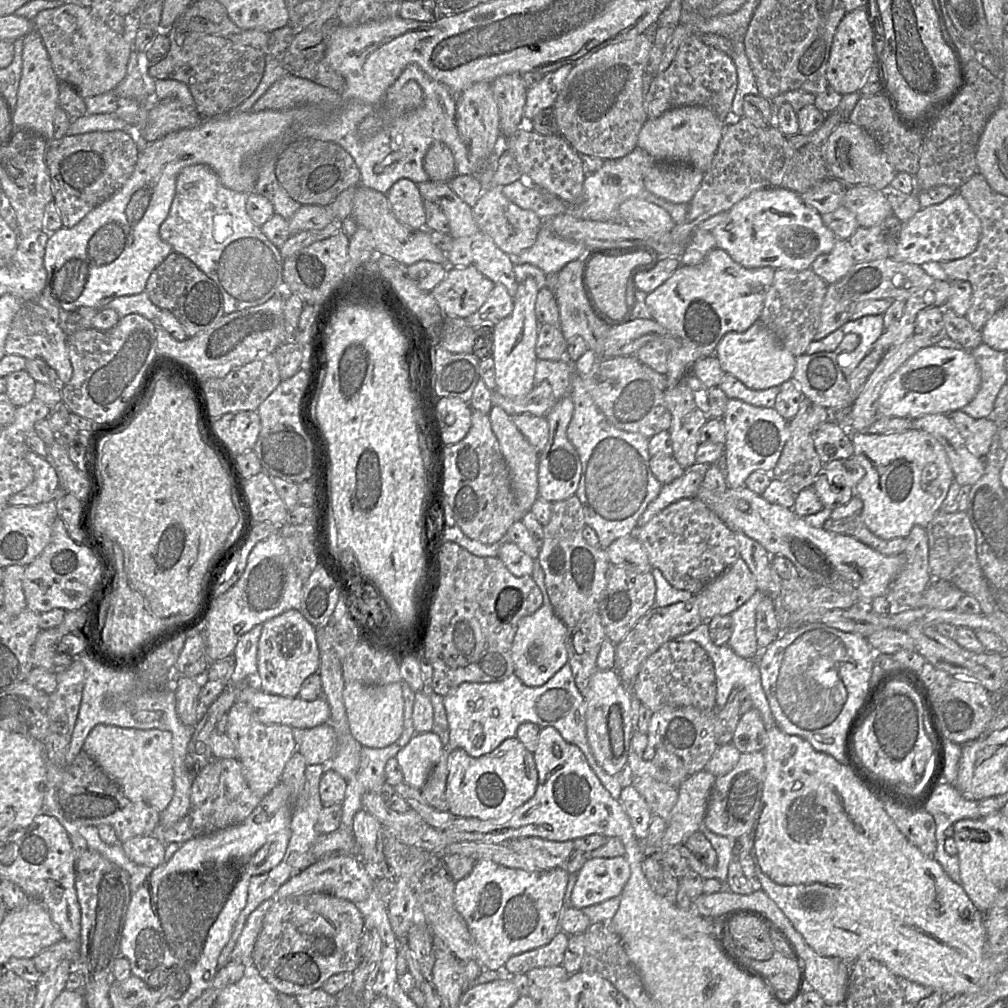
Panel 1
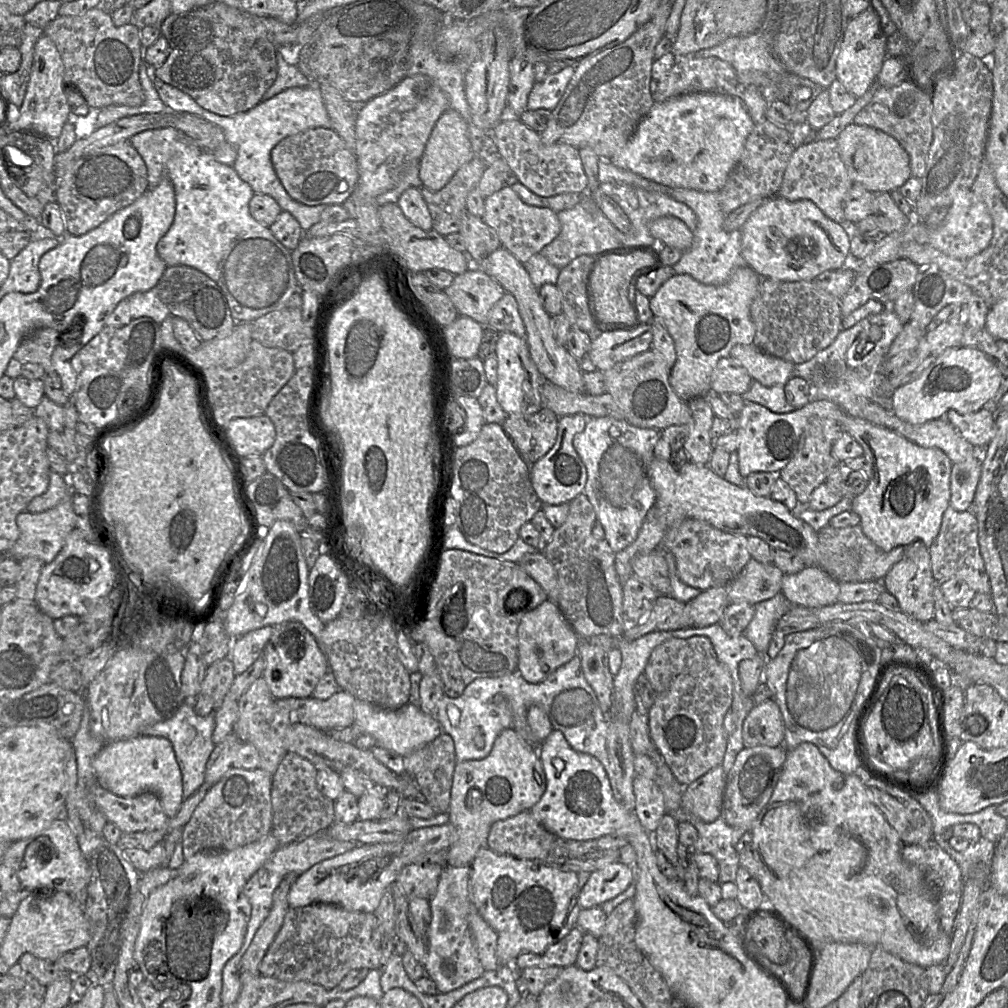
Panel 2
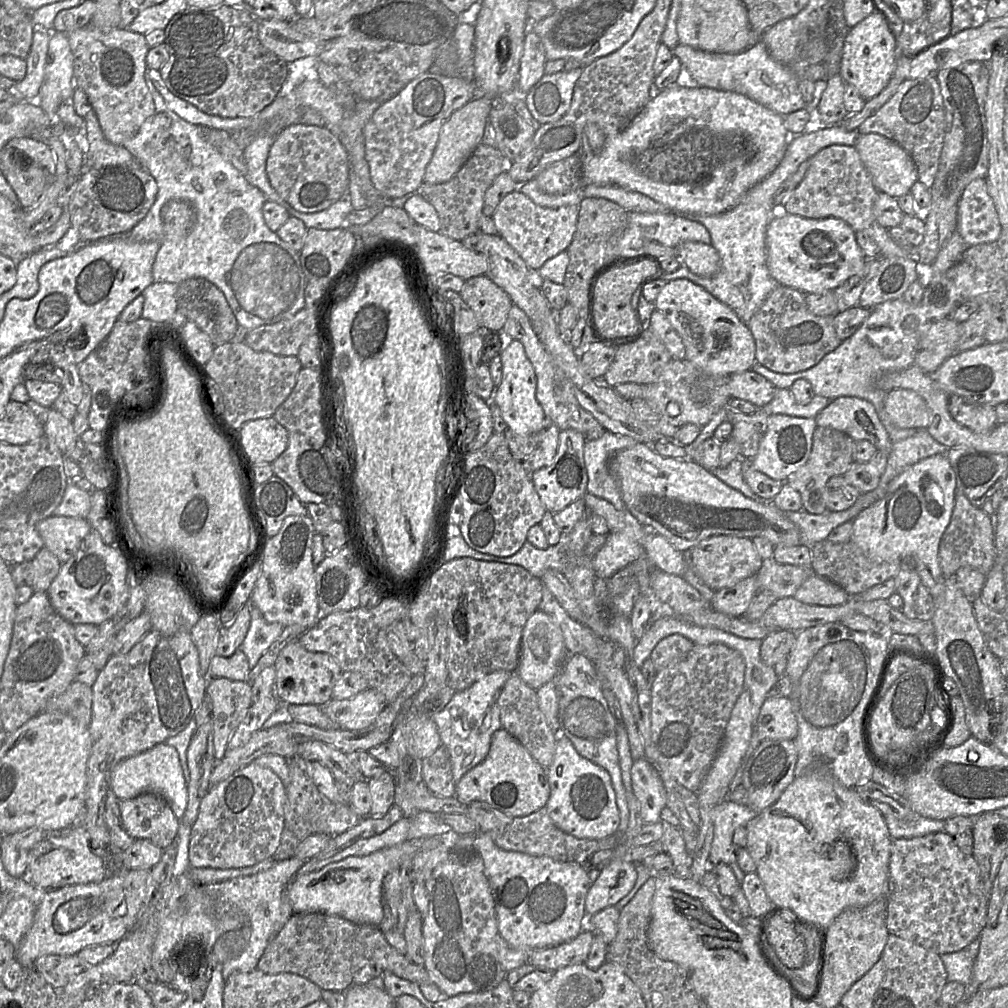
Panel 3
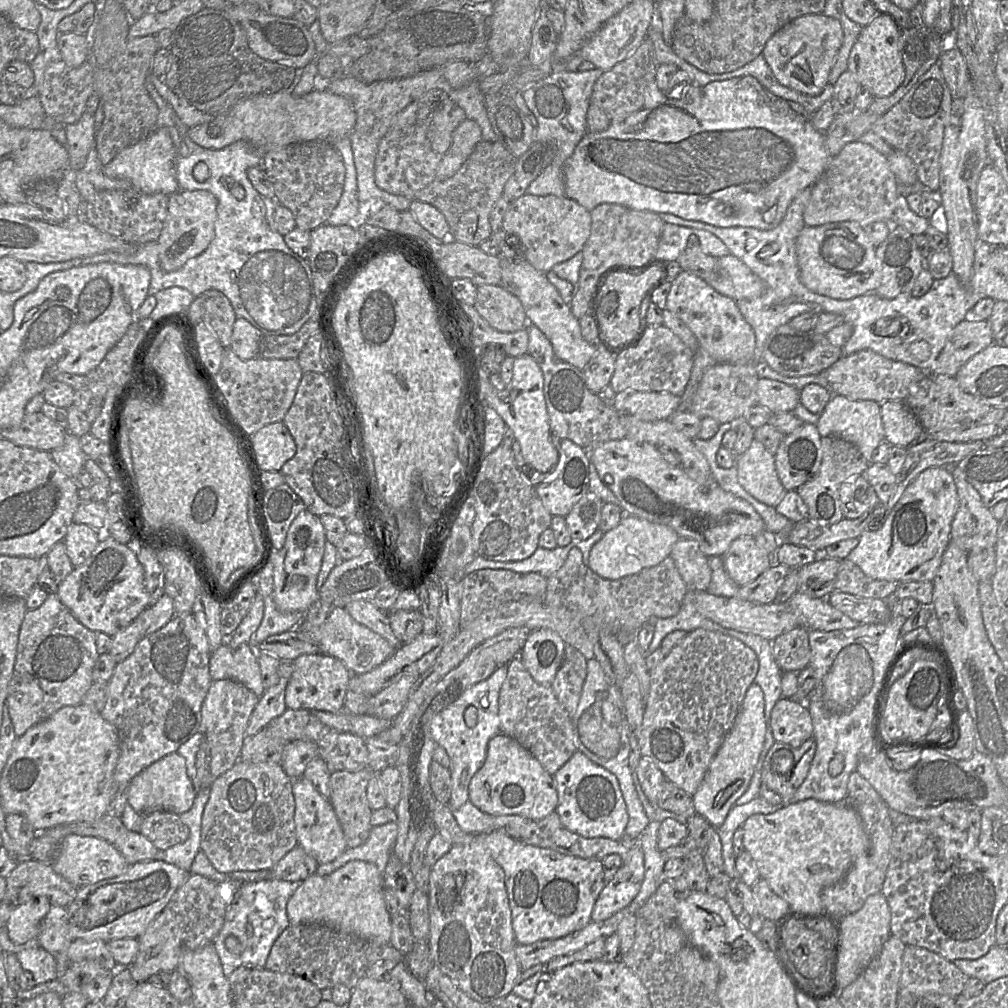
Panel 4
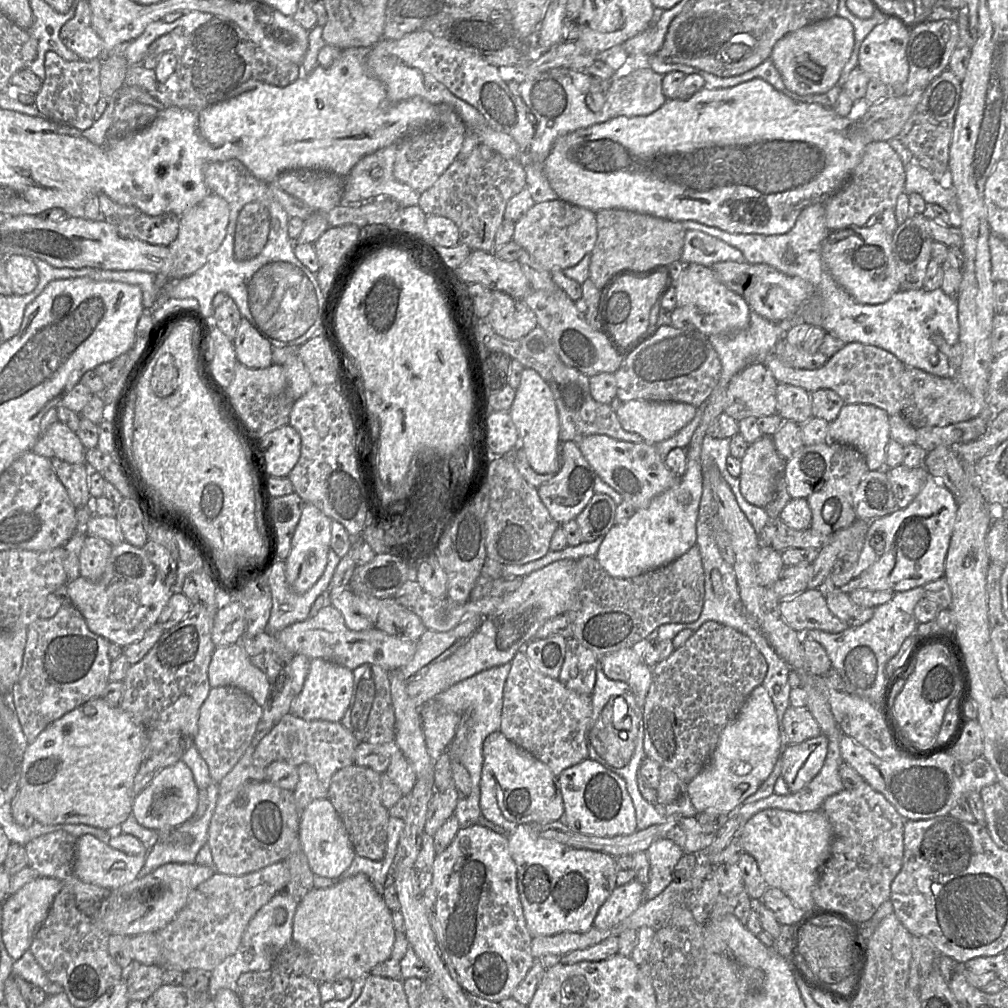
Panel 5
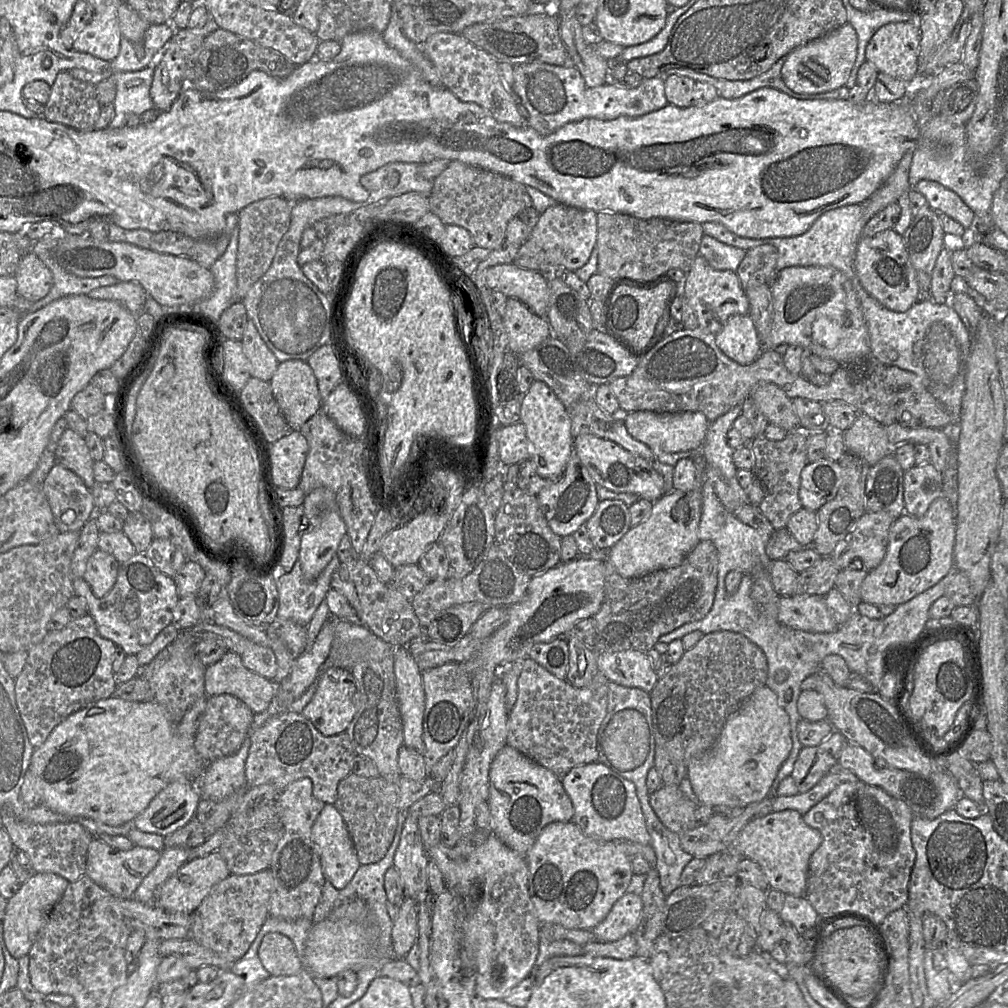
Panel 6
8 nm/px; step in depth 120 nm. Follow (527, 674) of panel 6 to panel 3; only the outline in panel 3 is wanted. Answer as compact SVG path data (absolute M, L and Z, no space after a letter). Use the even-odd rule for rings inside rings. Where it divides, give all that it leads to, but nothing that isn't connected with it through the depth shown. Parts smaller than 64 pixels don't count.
M517 672L506 681L497 699L501 728L514 736L542 767L548 768L554 758L558 735L549 727L537 699L536 690L527 685Z

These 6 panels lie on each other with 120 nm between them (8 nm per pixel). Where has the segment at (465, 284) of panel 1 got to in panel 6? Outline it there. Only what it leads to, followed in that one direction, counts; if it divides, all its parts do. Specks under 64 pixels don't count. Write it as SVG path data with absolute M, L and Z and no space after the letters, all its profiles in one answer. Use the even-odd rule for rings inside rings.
M508 298L503 316L509 349L516 355L534 349L552 335L548 321L516 298Z

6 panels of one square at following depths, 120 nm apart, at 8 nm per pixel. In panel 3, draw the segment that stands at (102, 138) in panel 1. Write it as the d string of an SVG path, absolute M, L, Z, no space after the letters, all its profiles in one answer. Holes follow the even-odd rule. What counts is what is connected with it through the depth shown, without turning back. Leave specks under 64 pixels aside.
M140 164L84 168L68 201L71 226L82 243L129 233L149 212L156 200L158 185Z

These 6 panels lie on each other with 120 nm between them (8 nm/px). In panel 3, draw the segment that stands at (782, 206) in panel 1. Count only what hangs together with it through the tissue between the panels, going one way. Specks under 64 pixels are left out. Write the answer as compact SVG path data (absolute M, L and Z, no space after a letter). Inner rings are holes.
M779 213L766 231L767 266L780 286L794 288L805 294L834 291L864 268L868 258L856 241L856 232L844 220L828 217L805 218Z

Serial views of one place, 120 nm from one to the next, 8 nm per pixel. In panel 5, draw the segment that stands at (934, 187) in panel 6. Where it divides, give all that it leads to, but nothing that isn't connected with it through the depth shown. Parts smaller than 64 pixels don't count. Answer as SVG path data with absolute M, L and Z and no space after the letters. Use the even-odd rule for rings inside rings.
M913 158L905 166L904 192L908 195L918 193L927 204L938 204L948 213L951 226L959 228L960 209L955 191L942 186L927 169L914 163Z

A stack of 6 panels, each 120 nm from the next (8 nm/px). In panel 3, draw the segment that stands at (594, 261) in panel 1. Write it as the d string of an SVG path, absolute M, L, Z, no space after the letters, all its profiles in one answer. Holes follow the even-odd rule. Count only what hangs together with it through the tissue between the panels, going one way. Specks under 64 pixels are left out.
M653 257L605 263L591 284L592 314L599 332L605 337L628 336L636 330L636 315L631 299L634 292L661 268Z

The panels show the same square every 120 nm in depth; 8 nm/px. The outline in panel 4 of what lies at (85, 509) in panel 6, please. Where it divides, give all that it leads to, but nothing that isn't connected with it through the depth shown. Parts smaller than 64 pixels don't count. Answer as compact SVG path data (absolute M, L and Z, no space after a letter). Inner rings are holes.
M66 430L63 445L50 453L61 471L76 482L86 460L86 455L80 447L79 437Z

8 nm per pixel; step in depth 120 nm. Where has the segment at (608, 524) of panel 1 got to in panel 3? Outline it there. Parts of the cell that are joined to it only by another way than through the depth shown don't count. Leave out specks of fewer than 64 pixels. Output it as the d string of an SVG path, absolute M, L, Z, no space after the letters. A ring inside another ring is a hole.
M608 430L598 439L585 441L584 462L588 474L586 493L607 500L618 510L627 509L608 464L617 452L630 448L637 442L630 436Z

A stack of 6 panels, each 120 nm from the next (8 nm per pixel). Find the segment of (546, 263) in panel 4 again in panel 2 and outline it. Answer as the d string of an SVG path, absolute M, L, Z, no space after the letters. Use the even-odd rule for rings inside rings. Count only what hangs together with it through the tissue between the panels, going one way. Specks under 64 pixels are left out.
M504 187L485 198L484 206L483 221L496 231L502 246L522 264L560 233L561 225L556 212L524 203L511 187Z

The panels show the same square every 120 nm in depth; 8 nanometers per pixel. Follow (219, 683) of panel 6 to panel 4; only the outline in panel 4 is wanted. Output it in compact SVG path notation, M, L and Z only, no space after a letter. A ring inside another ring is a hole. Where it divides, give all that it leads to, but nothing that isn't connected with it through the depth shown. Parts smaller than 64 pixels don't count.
M223 643L213 650L209 658L209 674L212 680L235 680L258 697L266 690L260 672L258 654L246 643L237 648L231 648Z

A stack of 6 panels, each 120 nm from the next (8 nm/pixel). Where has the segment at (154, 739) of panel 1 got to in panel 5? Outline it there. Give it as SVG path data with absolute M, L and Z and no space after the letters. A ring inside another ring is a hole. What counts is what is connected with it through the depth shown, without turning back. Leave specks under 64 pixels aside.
M181 760L160 771L133 800L132 814L137 822L158 831L178 827L190 819L198 807L198 787L189 767Z

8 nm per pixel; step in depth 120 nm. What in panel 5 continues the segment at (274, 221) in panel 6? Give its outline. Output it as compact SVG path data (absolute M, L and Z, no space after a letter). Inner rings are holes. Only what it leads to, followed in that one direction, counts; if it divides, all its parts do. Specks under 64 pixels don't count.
M250 202L241 209L235 232L234 254L239 261L248 261L260 254L270 231L270 211L260 202Z

